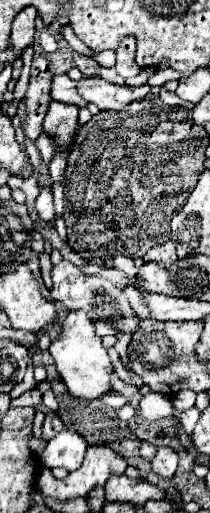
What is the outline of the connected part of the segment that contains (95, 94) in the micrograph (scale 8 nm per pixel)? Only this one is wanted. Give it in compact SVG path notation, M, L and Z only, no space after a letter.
M82 78L76 90L86 102L96 104L100 110L122 110L130 102L142 100L150 92L150 86L114 86L102 78Z

